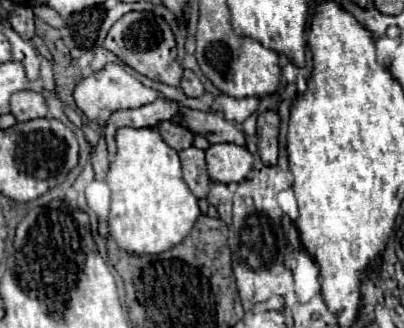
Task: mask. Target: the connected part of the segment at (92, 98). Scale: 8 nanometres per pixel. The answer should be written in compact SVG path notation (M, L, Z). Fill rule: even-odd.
M107 63L101 71L95 71L91 73L89 77L83 77L75 91L73 91L73 97L75 97L75 103L77 107L95 123L99 125L105 125L105 121L109 119L109 115L117 109L131 109L131 107L141 107L145 103L151 103L153 99L157 99L161 93L155 91L155 89L149 89L149 87L143 87L139 81L137 81L135 72L121 63Z

